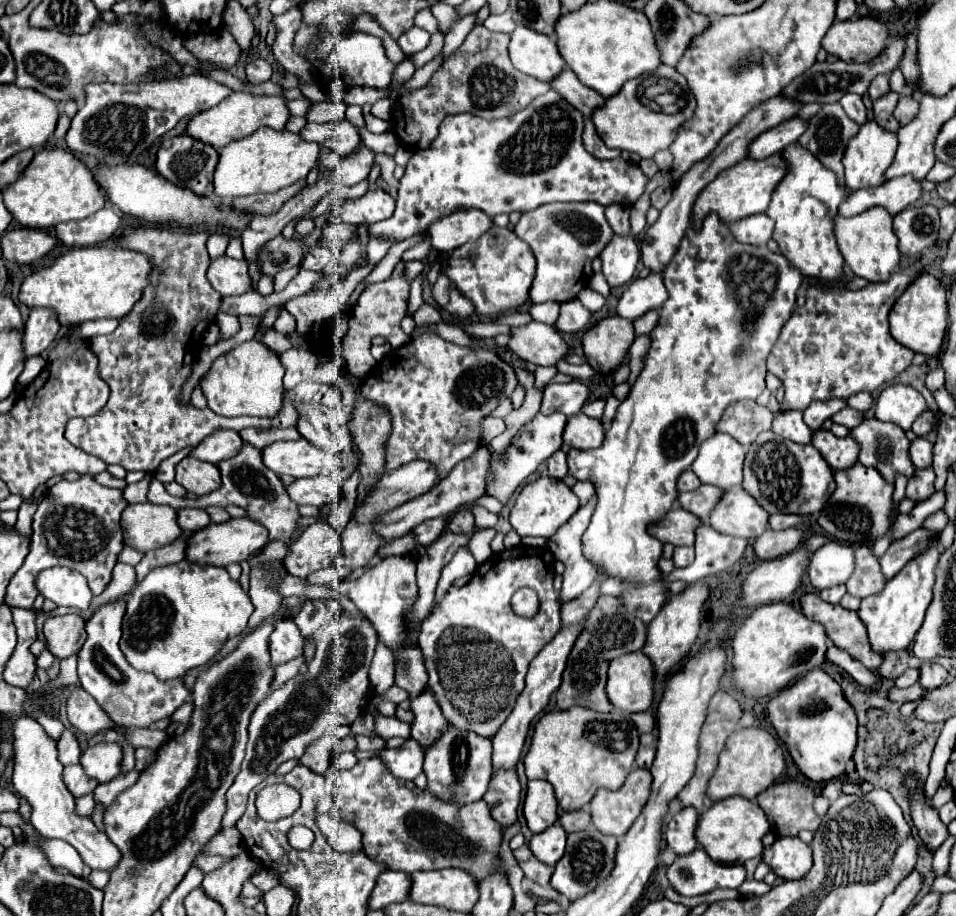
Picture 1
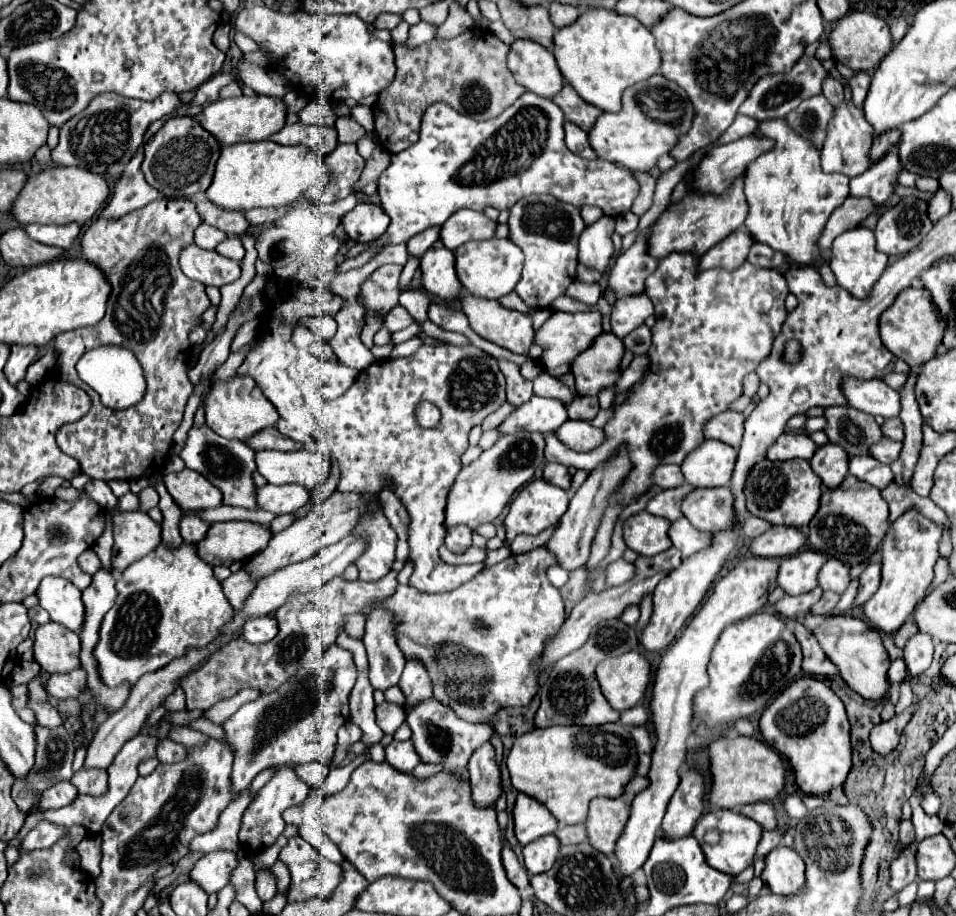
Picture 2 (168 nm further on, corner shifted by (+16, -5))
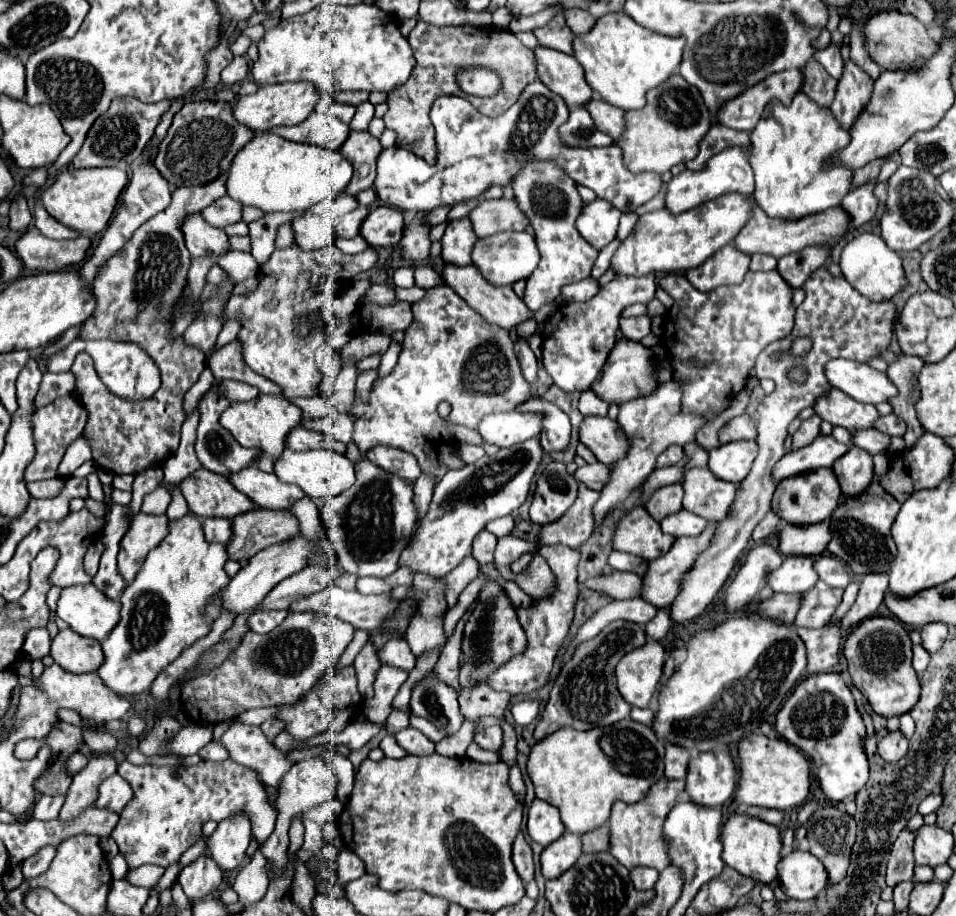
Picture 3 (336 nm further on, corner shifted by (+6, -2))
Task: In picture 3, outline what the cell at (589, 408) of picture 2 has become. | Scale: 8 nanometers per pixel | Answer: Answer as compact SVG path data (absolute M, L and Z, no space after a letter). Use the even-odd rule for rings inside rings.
M586 390L580 396L580 412L584 416L606 416L608 404L604 400L600 400L592 390Z

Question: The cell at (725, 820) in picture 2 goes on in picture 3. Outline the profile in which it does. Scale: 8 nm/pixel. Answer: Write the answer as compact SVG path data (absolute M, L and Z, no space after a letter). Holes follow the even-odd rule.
M732 816L724 828L722 828L722 860L740 872L742 876L752 878L754 882L770 884L776 880L776 866L780 862L780 852L782 852L782 836L780 830L772 824L766 824L762 820L754 820L750 816Z

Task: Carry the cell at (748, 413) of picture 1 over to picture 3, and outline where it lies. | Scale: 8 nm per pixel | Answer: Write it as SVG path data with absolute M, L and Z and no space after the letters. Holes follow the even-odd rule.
M740 414L732 418L726 426L718 432L720 442L736 442L736 440L754 440L756 438L756 424L748 414Z

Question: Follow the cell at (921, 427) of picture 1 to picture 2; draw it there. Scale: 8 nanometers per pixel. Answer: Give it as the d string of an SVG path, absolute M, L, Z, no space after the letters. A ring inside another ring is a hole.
M900 417L886 419L882 425L882 431L886 437L890 437L894 441L904 441L904 425L900 423Z

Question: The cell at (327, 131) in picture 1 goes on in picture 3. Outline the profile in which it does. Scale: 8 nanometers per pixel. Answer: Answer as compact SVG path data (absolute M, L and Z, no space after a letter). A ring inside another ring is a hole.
M312 112L304 122L296 126L278 126L270 132L290 142L306 142L324 146L328 150L340 150L350 134L350 128L330 112Z

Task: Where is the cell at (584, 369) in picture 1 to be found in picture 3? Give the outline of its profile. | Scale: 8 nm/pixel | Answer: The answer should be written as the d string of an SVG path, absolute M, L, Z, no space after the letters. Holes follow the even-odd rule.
M394 286L394 292L396 292L398 300L406 300L410 304L414 304L416 300L420 300L424 296L424 290L418 288L418 286L414 286L414 288L398 288L398 286Z

